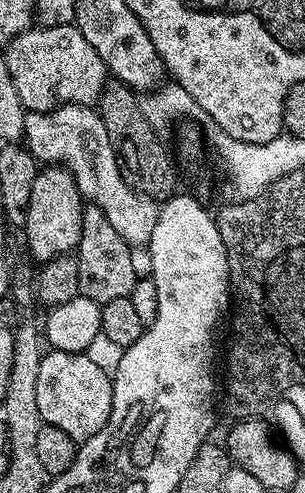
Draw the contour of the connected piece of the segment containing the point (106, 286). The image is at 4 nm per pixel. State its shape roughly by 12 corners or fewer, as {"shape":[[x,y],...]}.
{"shape":[[93,203],[82,215],[80,297],[131,297],[133,250]]}

